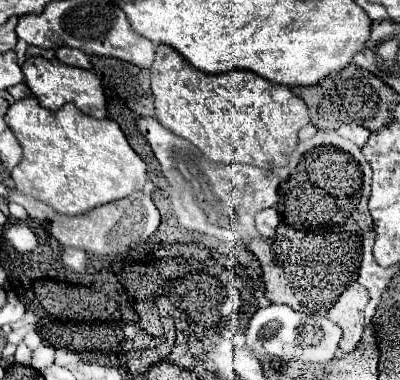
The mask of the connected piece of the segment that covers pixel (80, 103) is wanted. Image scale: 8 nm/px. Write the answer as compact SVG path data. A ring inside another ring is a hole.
M28 58L22 66L24 82L30 86L32 94L40 100L40 104L48 110L60 110L64 104L76 104L84 114L92 118L106 118L106 96L102 88L102 80L94 70L78 70L74 66L64 66L60 60L46 58Z

